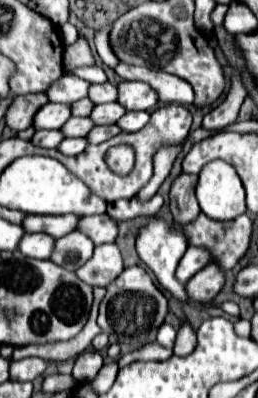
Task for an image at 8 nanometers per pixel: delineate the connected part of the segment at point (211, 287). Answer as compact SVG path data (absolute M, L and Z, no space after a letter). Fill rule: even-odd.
M209 263L195 277L191 277L185 283L185 287L187 287L187 295L191 295L195 303L211 301L223 287L223 271L219 269L217 263Z

